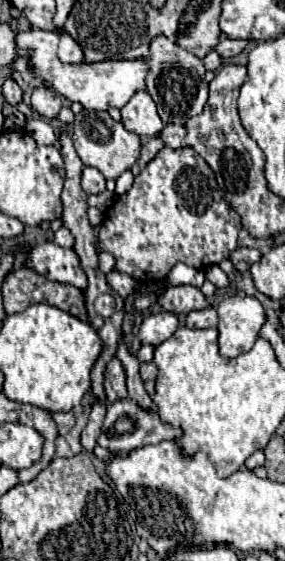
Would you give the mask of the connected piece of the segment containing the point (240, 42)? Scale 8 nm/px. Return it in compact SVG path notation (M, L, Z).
M222 37L220 43L216 45L216 51L222 55L222 59L230 59L230 57L236 57L246 45L248 45L248 41L244 41L244 39L226 39L226 37Z

